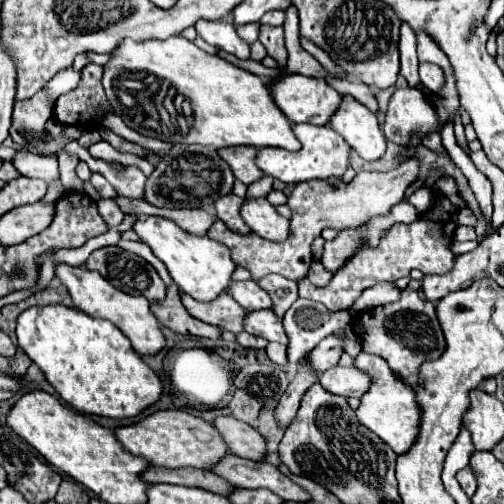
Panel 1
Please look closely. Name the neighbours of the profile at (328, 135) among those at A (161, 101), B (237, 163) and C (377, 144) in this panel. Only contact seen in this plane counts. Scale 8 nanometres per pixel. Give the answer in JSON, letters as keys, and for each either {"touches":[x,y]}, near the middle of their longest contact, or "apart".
{"A":{"touches":[286,148]},"B":{"touches":[256,162]},"C":{"touches":[339,134]}}

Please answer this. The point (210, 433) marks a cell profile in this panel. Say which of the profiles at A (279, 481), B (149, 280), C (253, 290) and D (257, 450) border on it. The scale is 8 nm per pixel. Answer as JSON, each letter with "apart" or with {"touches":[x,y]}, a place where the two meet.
{"A":{"touches":[217,461]},"B":"apart","C":"apart","D":{"touches":[220,437]}}

